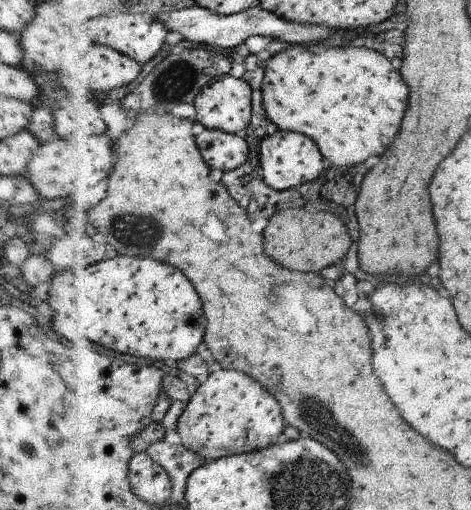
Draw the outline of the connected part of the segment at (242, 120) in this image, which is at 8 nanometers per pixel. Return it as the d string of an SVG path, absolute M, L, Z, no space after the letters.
M233 74L222 75L211 81L196 99L197 120L206 128L223 130L230 134L245 134L252 125L254 116L253 86L244 77L238 78Z

